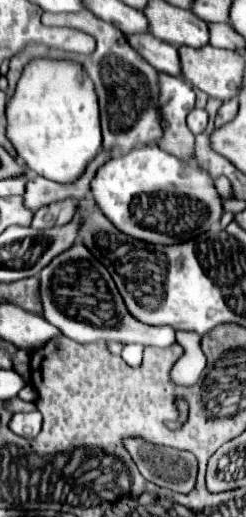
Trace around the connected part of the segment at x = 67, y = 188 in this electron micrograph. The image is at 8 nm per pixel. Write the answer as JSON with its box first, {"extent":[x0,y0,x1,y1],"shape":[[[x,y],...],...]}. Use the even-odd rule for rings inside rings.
{"extent":[25,151,107,211],"shape":[[[99,151],[97,157],[91,161],[91,165],[87,165],[87,169],[83,171],[83,177],[79,177],[79,181],[73,181],[73,185],[63,185],[63,183],[53,183],[45,177],[35,175],[33,179],[29,179],[27,189],[25,189],[25,207],[29,207],[31,211],[37,211],[43,205],[49,205],[53,201],[63,201],[63,199],[83,199],[89,191],[89,183],[95,175],[95,171],[107,161],[107,153]]]}

